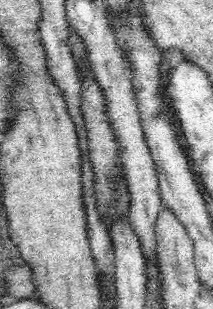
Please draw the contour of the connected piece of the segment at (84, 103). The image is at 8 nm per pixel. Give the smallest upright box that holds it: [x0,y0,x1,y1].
[77,43,132,232]

